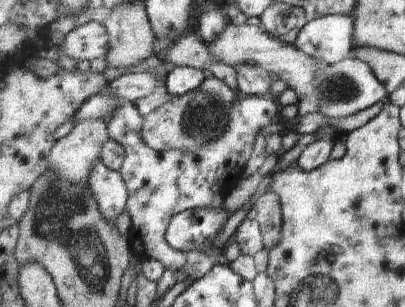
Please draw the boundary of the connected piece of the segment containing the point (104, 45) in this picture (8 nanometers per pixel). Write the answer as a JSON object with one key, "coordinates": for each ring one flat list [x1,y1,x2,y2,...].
{"coordinates":[[96,21,73,29,62,46,62,52,77,61,107,57,110,50,111,38,107,27]]}

